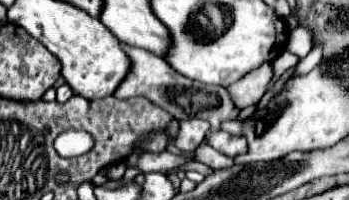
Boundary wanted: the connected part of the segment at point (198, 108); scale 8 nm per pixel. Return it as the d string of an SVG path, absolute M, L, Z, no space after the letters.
M122 44L126 54L132 58L132 70L130 74L124 78L124 82L118 86L118 90L114 92L116 98L130 98L130 96L146 96L150 98L154 104L162 106L164 110L168 110L176 120L186 120L190 116L196 118L204 118L210 122L212 132L220 130L220 124L224 120L236 120L240 114L240 108L234 106L228 90L224 86L212 86L212 84L200 84L200 82L190 82L184 76L180 76L178 72L172 70L172 66L168 66L168 62L148 50L142 48L130 48L126 44Z

